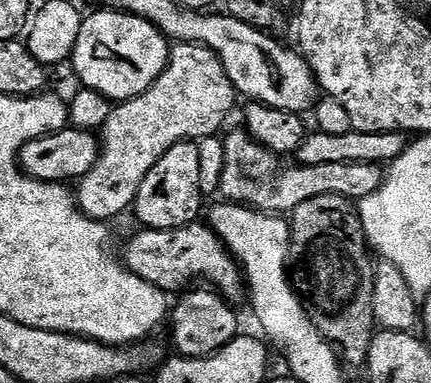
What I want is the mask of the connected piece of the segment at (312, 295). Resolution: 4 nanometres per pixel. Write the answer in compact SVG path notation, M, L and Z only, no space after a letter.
M319 195L293 209L289 226L288 268L301 305L323 339L337 350L338 357L346 366L364 366L375 336L375 261L361 226L360 212L350 198Z

